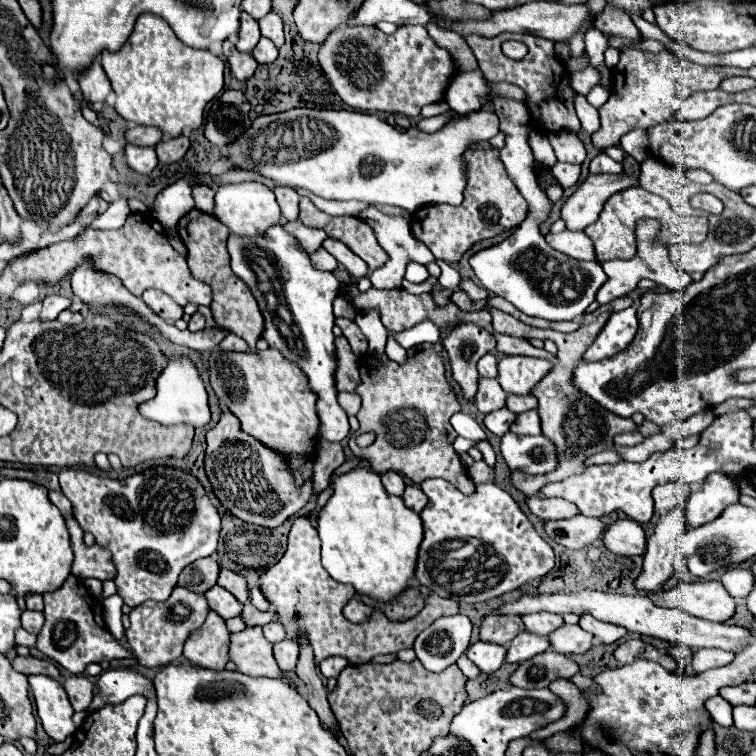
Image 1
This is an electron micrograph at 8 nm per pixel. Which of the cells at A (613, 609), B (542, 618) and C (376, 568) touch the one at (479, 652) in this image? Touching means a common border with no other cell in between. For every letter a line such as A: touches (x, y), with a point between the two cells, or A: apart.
A: apart
B: apart
C: apart

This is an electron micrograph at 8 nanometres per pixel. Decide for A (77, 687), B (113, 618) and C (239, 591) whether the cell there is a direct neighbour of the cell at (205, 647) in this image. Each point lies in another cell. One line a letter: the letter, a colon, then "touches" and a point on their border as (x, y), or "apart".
A: apart
B: apart
C: apart

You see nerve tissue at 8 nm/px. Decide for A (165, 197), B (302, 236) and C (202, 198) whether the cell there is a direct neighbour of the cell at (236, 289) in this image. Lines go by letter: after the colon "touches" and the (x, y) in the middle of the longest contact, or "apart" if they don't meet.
A: touches (182, 216)
B: apart
C: touches (204, 211)

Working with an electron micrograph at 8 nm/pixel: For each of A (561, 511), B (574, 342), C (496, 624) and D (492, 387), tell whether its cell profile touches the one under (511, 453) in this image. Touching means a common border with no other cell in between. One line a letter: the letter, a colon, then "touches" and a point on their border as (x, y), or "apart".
A: apart
B: touches (547, 471)
C: apart
D: apart

